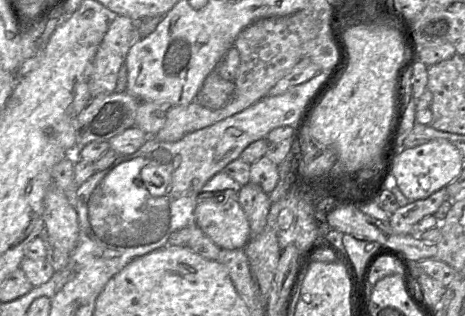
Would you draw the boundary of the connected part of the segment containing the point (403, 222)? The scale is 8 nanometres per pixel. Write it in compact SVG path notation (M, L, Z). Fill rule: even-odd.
M446 187L442 188L426 199L410 202L399 207L389 220L390 227L400 235L412 234L412 228L428 215L434 215L444 201L448 199Z

